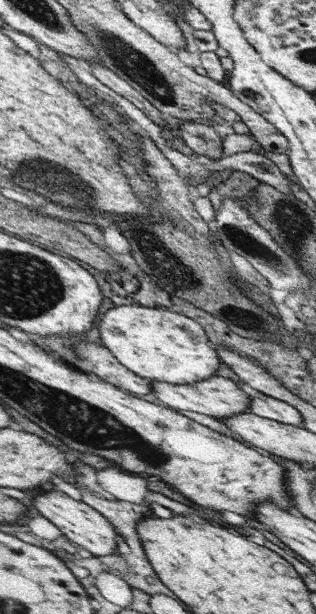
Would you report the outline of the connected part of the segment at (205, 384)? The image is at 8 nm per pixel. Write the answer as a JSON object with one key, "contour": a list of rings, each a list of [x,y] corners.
{"contour":[[[211,375],[201,382],[191,384],[176,385],[170,382],[149,380],[152,383],[154,397],[158,397],[162,403],[166,403],[170,408],[181,411],[194,411],[202,415],[208,415],[218,420],[232,417],[232,415],[242,415],[250,413],[248,394],[238,388],[238,384],[233,380],[217,375]]]}

